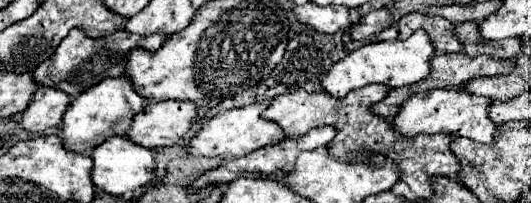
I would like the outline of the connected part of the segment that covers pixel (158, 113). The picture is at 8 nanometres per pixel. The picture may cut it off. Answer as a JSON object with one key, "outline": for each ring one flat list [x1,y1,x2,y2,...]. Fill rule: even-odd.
{"outline":[[165,100,149,104,135,116,127,136,147,148,173,146,195,124,197,110,197,104,187,100]]}

